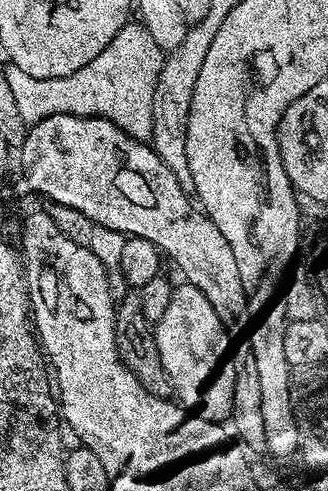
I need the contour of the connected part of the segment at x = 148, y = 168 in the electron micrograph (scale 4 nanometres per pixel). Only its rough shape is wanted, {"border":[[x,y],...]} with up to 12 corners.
{"border":[[51,115],[21,156],[33,192],[149,239],[209,299],[229,418],[265,446],[251,316],[225,235],[150,144]]}

